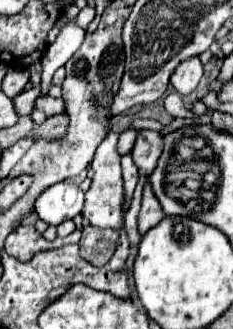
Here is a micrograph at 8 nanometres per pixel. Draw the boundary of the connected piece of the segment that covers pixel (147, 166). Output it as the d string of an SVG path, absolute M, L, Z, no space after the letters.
M138 130L134 148L130 152L138 170L140 170L140 182L136 186L138 194L142 194L142 186L144 186L146 178L152 174L160 152L162 152L162 136L152 130Z

